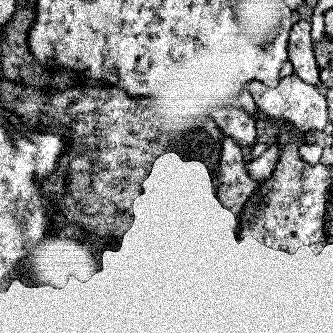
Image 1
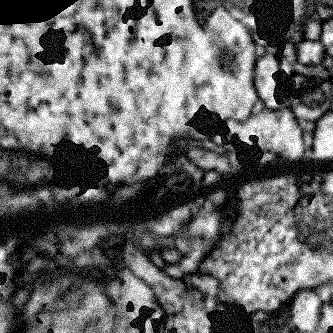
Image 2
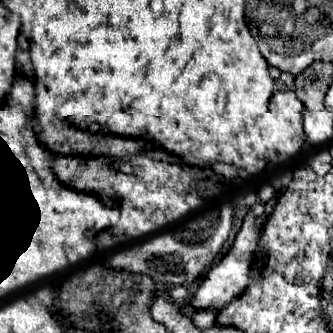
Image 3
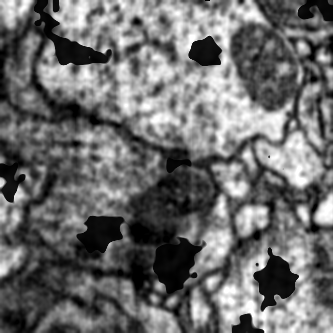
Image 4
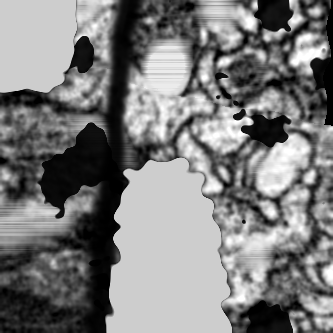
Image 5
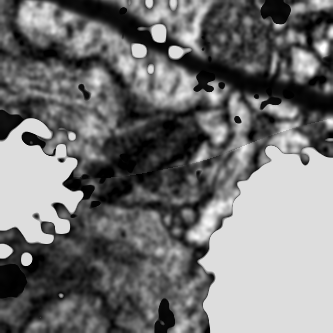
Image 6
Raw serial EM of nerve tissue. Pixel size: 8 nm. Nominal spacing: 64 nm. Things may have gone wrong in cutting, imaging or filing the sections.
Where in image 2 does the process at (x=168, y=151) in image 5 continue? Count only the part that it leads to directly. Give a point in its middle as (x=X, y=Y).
(x=208, y=160)

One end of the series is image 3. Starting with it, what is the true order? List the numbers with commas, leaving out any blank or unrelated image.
3, 2, 1, 4, 6, 5

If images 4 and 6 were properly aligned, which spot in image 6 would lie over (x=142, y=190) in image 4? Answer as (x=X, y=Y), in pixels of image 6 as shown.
(x=125, y=138)

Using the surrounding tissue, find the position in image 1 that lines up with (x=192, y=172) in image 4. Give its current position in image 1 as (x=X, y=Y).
(x=194, y=128)

